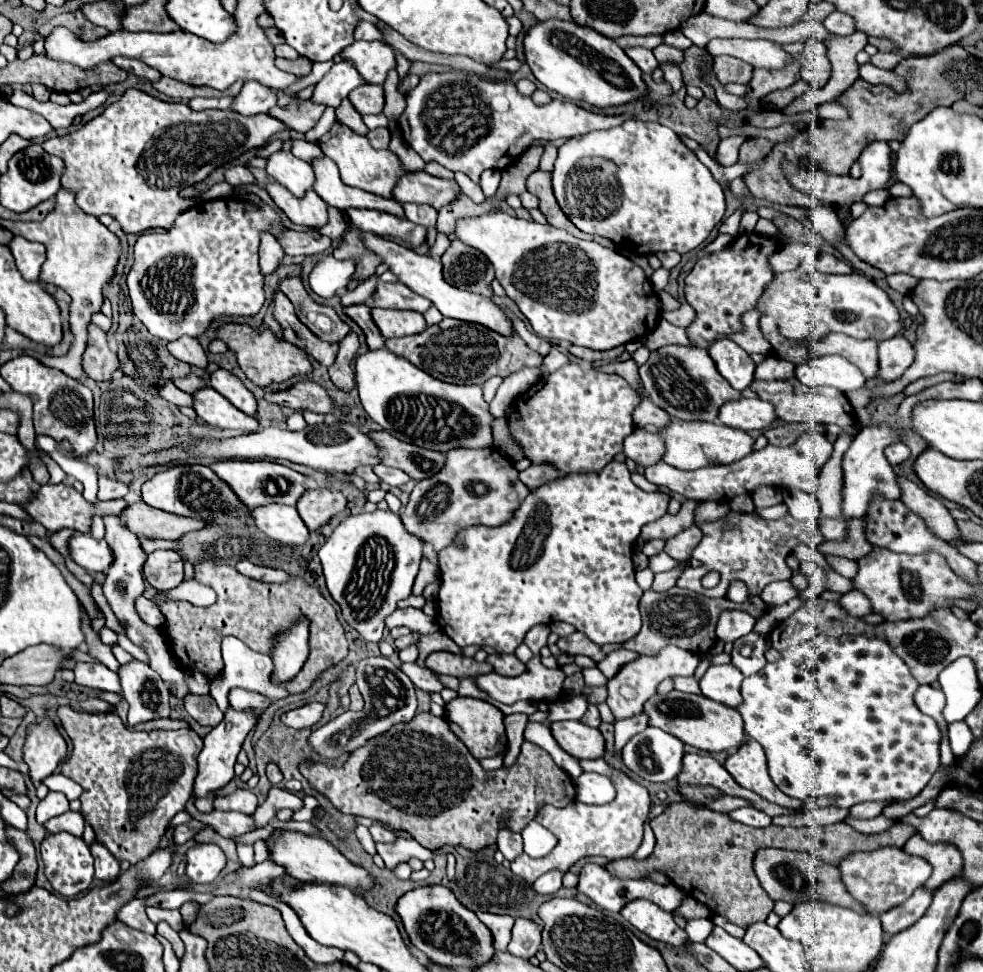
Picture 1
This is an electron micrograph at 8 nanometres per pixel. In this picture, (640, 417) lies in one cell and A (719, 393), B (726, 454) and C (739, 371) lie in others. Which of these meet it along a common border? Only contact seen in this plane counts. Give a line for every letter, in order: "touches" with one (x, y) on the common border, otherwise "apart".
A: touches (660, 407)
B: touches (667, 425)
C: apart

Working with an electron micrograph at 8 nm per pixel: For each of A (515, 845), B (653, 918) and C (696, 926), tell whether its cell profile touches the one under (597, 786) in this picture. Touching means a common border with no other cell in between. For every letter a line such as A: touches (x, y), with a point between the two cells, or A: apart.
A: apart
B: apart
C: apart

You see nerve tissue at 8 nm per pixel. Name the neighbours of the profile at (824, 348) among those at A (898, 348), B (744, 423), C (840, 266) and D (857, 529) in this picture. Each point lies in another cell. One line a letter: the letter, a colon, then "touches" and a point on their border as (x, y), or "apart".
A: touches (878, 359)
B: apart
C: apart
D: apart

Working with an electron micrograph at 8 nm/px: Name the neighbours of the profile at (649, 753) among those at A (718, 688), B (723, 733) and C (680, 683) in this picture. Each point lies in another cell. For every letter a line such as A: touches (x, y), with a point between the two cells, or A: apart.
A: apart
B: touches (667, 732)
C: apart

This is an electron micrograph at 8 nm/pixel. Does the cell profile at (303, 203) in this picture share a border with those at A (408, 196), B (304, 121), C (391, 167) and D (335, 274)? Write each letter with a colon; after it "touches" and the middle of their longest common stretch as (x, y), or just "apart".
A: apart
B: apart
C: apart
D: apart

